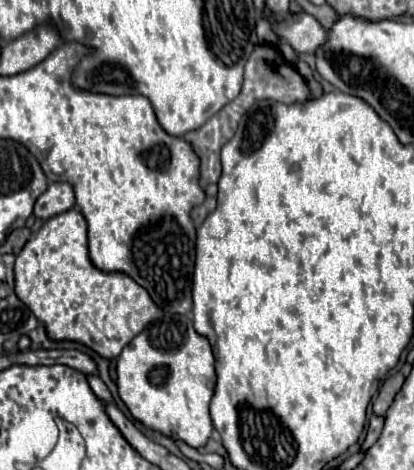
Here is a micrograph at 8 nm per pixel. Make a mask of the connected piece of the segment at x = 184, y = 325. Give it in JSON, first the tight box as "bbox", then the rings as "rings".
{"bbox":[117,316,217,448],"rings":[[[171,316],[167,320],[157,320],[149,324],[141,334],[137,334],[127,348],[123,348],[117,360],[117,388],[119,396],[129,408],[131,416],[143,426],[165,434],[171,440],[181,440],[191,448],[203,448],[211,438],[213,424],[209,416],[209,404],[215,394],[217,372],[215,356],[207,338],[199,336],[191,324],[191,316]]]}

